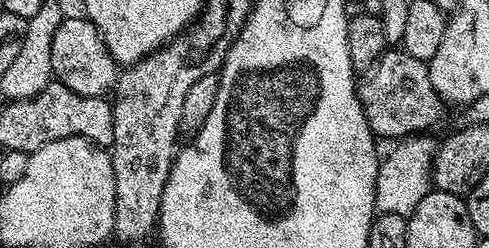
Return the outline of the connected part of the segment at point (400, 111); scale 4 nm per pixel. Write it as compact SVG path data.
M388 50L383 54L374 71L361 81L358 88L358 99L360 101L360 111L366 116L367 129L378 138L382 138L382 136L409 138L415 134L429 133L431 131L429 128L441 118L442 107L444 107L442 97L432 86L429 67L412 66L410 55L401 50Z

